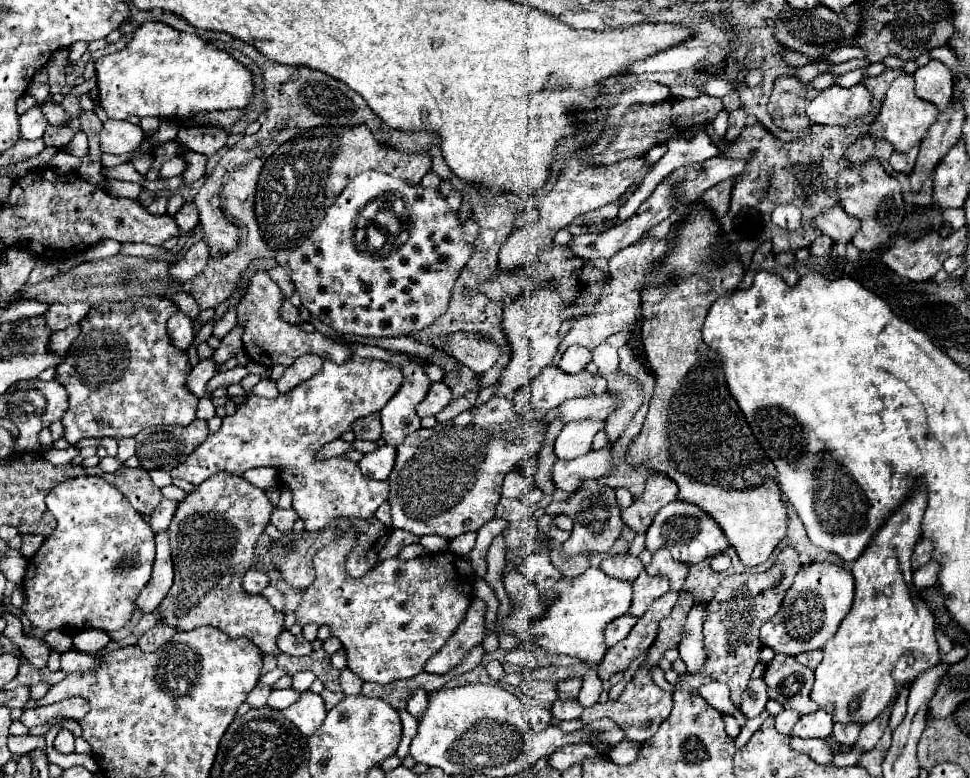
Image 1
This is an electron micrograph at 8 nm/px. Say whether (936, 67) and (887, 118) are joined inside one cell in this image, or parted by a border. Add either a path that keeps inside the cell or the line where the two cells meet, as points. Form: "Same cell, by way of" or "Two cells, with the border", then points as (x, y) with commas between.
Two cells, with the border (913, 74), (915, 79), (915, 94), (920, 99), (931, 101), (939, 110)

